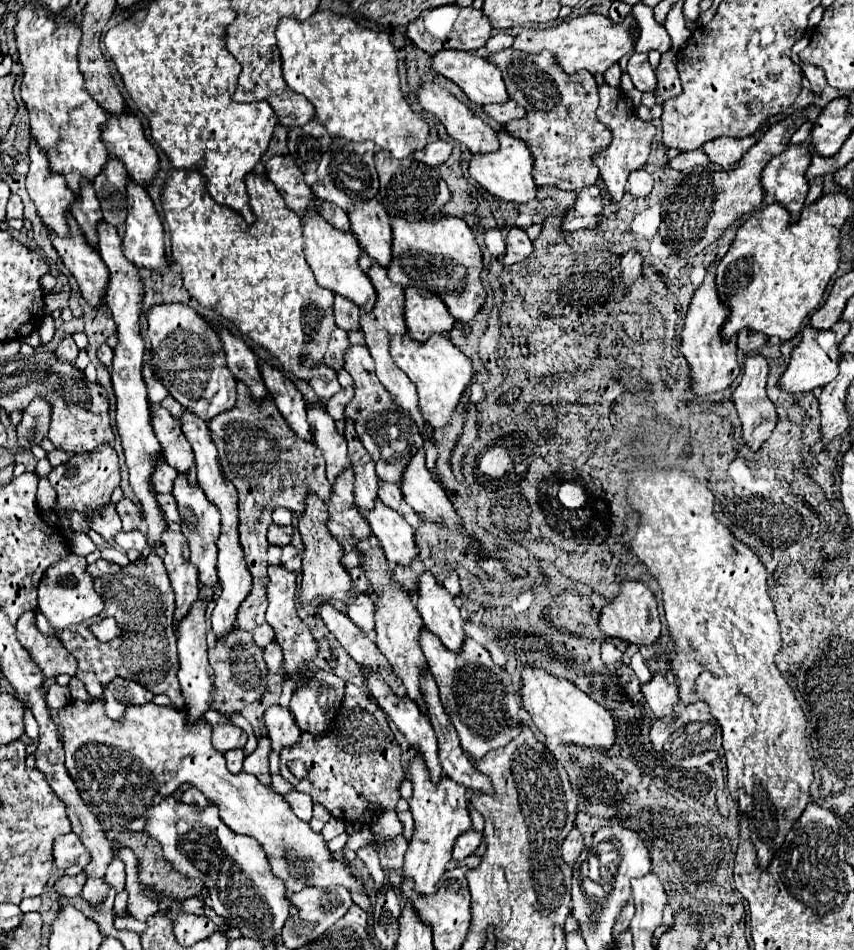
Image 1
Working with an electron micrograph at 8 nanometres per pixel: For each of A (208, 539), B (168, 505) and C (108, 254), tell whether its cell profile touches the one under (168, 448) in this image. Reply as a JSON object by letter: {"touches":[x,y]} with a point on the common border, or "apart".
{"A":{"touches":[187,477]},"B":"apart","C":{"touches":[153,430]}}

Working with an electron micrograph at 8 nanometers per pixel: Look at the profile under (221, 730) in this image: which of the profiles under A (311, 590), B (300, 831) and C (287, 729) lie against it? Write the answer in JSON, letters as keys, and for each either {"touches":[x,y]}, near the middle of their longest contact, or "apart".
{"A":"apart","B":{"touches":[212,743]},"C":"apart"}

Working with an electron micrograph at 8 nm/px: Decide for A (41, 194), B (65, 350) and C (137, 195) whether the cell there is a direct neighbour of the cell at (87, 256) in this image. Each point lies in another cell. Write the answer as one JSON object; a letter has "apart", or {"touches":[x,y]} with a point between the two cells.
{"A":{"touches":[66,224]},"B":"apart","C":"apart"}

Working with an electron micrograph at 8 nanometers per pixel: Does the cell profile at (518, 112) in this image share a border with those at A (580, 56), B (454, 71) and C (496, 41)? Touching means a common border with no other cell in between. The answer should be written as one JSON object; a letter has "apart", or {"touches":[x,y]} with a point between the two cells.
{"A":"apart","B":{"touches":[495,102]},"C":"apart"}

